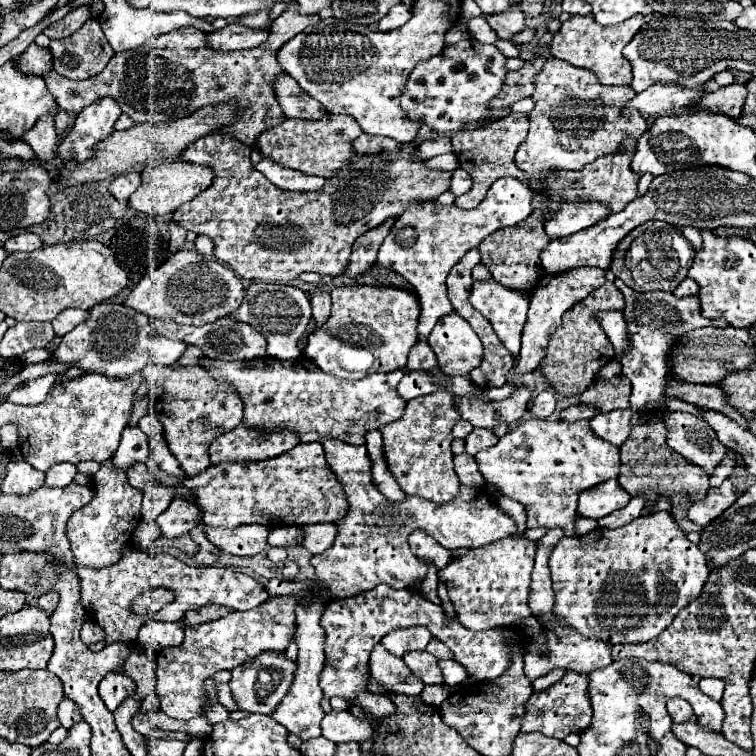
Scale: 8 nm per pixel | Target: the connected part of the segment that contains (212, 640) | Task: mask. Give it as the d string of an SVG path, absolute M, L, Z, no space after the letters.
M272 596L260 608L248 612L230 612L220 620L212 620L194 628L186 628L186 638L180 646L167 647L156 654L156 694L162 704L162 712L170 718L190 720L204 714L204 706L210 706L204 694L204 680L218 670L230 670L248 662L264 650L282 652L288 646L290 634L296 626L296 598Z

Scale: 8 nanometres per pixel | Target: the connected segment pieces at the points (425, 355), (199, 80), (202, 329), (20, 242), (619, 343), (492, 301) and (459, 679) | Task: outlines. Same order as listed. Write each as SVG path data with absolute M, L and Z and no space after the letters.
M424 340L414 344L412 352L408 354L408 366L406 368L408 370L428 370L428 372L438 368L436 354L432 352L432 348Z
M294 4L273 20L270 38L262 46L232 52L210 50L206 32L196 28L180 28L176 32L168 32L160 40L144 44L142 48L114 54L110 64L92 78L68 80L52 70L48 76L44 76L44 80L60 108L68 112L78 114L88 104L110 96L136 124L170 122L188 116L206 104L238 102L238 106L242 106L242 110L236 111L238 120L221 128L219 133L230 134L252 146L260 132L284 120L282 108L278 106L276 94L272 92L276 76L284 74L284 68L280 68L276 60L278 48L318 20L318 16L302 16L298 12L298 4Z
M154 318L152 328L166 338L174 338L174 340L180 340L188 346L200 348L206 358L214 358L214 360L230 362L230 360L254 360L254 358L266 356L264 336L260 332L256 332L252 326L236 322L234 318L222 318L222 320L216 320L212 324L204 324L204 326L184 326L184 324L176 324L172 320Z
M22 232L22 234L4 242L4 250L8 254L12 254L12 252L32 252L32 250L38 250L40 246L42 246L40 236L36 236L32 232Z
M604 312L598 316L598 322L614 344L614 350L624 352L624 348L628 348L628 328L624 324L622 312Z
M494 280L476 282L472 288L472 306L494 326L500 342L512 356L520 352L520 332L526 324L528 296L500 286Z
M440 660L438 666L442 668L442 674L444 674L444 684L450 688L450 692L456 690L458 684L462 684L468 676L468 672L464 670L462 664L456 664L454 660Z

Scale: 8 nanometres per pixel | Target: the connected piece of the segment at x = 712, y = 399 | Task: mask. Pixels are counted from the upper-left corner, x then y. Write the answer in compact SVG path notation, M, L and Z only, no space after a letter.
M672 380L668 384L668 396L680 396L680 400L692 402L704 410L722 412L724 416L732 418L748 430L748 420L744 420L744 414L738 408L732 408L732 404L728 404L728 394L724 394L722 388L716 384L688 384L682 380Z

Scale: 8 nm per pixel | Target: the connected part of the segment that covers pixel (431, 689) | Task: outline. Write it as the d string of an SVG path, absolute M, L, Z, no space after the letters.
M426 686L426 688L422 690L422 694L420 694L420 698L422 698L426 704L436 706L436 708L440 708L440 704L446 700L446 696L448 696L446 686Z

